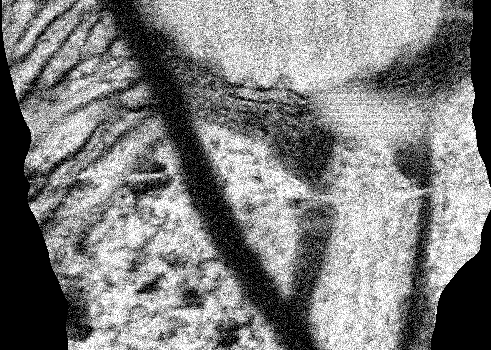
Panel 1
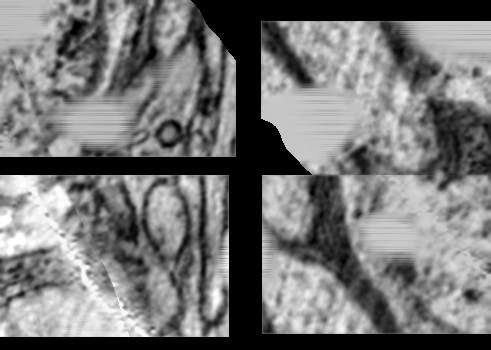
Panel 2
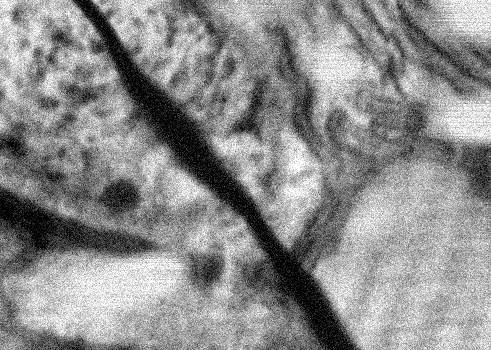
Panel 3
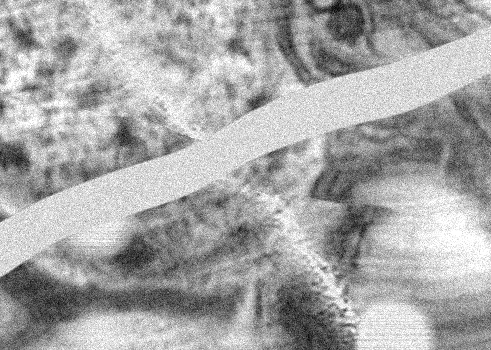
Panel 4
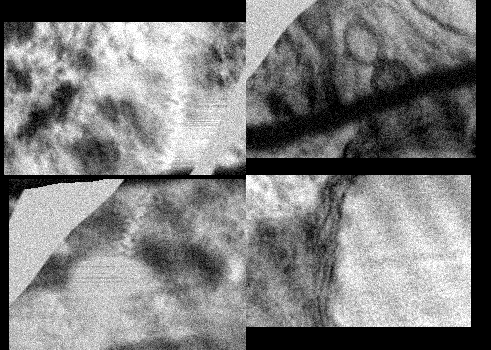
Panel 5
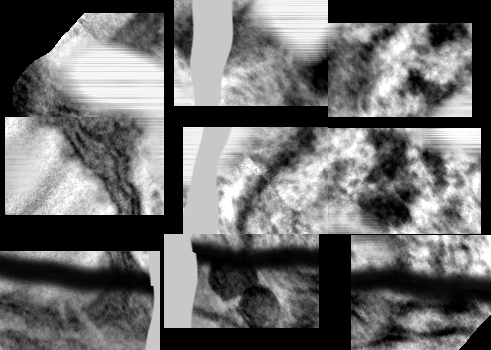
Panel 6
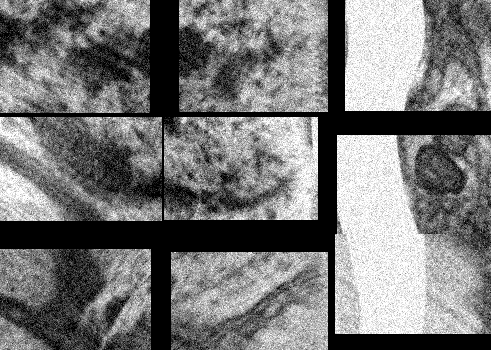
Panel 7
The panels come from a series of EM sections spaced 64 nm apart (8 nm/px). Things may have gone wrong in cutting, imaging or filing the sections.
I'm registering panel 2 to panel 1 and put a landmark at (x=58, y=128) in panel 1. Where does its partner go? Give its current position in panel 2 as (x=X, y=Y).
(x=182, y=26)

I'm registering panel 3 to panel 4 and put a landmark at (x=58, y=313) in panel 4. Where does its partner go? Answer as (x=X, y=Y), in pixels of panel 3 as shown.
(x=35, y=240)

